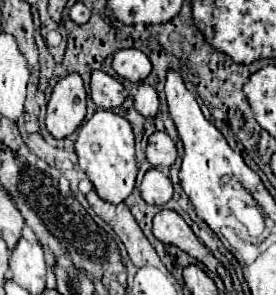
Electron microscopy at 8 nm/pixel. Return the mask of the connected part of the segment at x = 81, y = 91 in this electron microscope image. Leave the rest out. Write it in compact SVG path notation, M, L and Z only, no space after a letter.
M79 73L59 79L47 103L45 125L55 139L69 137L85 119L85 87Z

